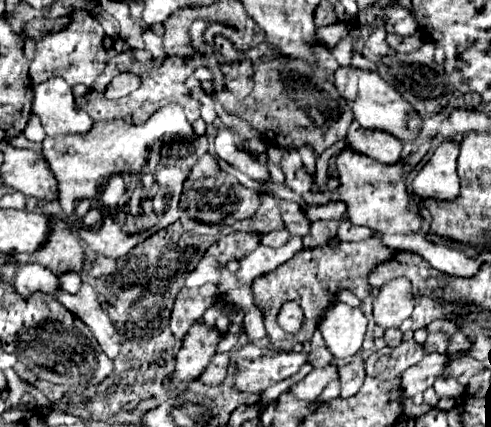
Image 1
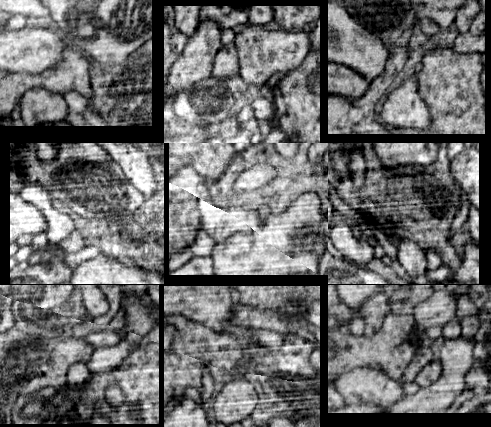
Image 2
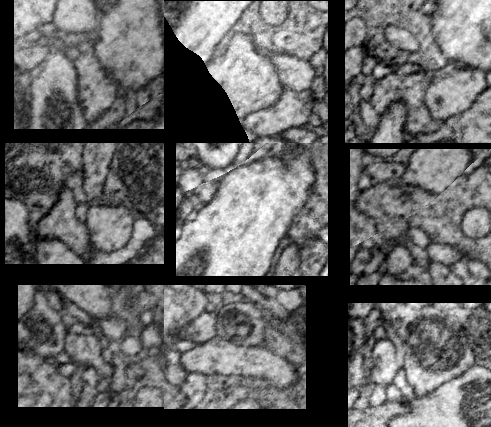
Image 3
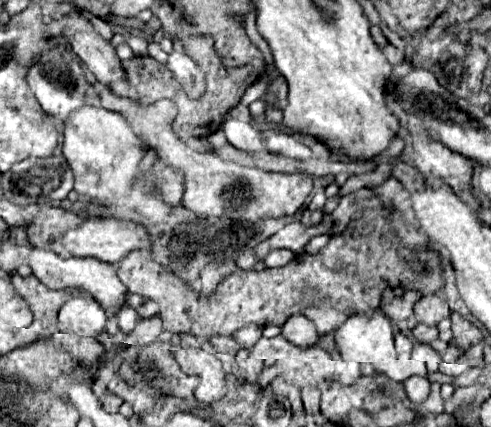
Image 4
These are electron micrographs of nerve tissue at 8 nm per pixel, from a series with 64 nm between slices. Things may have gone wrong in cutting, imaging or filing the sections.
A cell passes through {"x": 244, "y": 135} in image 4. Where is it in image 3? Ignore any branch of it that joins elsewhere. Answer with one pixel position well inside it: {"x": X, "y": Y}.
{"x": 386, "y": 365}

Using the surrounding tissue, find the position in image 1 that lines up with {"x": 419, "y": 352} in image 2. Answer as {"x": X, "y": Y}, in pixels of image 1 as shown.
{"x": 397, "y": 417}

